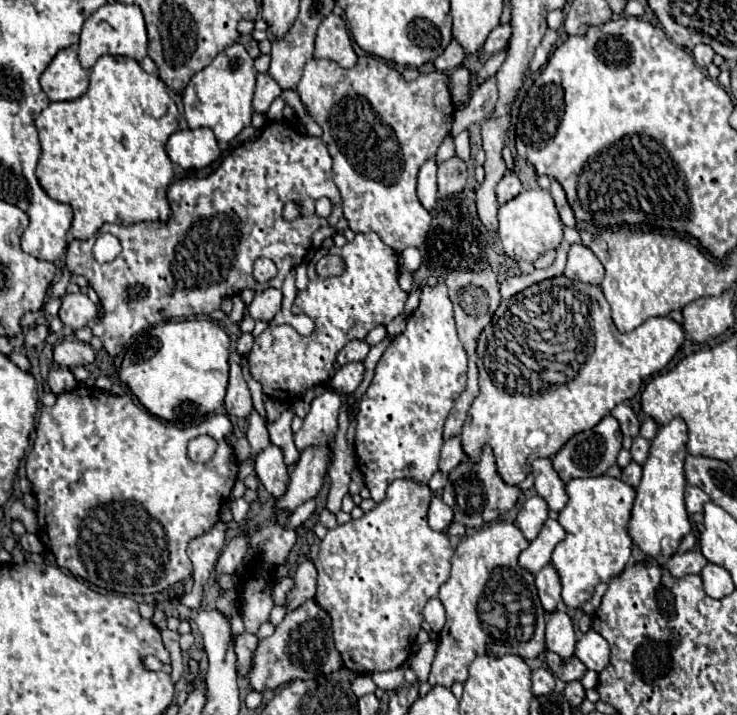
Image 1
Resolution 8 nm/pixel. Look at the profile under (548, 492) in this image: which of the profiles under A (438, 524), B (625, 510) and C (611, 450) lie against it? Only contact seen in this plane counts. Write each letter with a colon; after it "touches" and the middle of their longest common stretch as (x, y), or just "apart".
A: apart
B: touches (567, 495)
C: touches (556, 471)

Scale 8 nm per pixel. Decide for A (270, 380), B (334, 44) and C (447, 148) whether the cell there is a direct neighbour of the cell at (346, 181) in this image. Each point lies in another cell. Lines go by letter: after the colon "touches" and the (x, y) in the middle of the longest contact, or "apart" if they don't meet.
A: touches (381, 239)
B: touches (335, 62)
C: touches (441, 144)

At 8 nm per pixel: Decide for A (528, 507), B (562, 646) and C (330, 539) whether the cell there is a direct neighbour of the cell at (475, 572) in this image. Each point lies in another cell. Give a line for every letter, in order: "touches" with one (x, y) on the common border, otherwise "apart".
A: touches (521, 531)
B: touches (544, 630)
C: touches (449, 572)

